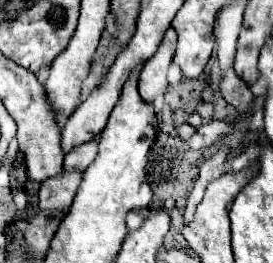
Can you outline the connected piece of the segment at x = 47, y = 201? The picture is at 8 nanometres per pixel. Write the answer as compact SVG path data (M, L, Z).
M67 168L61 170L61 176L53 176L45 182L41 182L41 190L37 194L39 198L39 210L55 212L65 210L73 204L73 196L81 184L81 172L67 172Z

